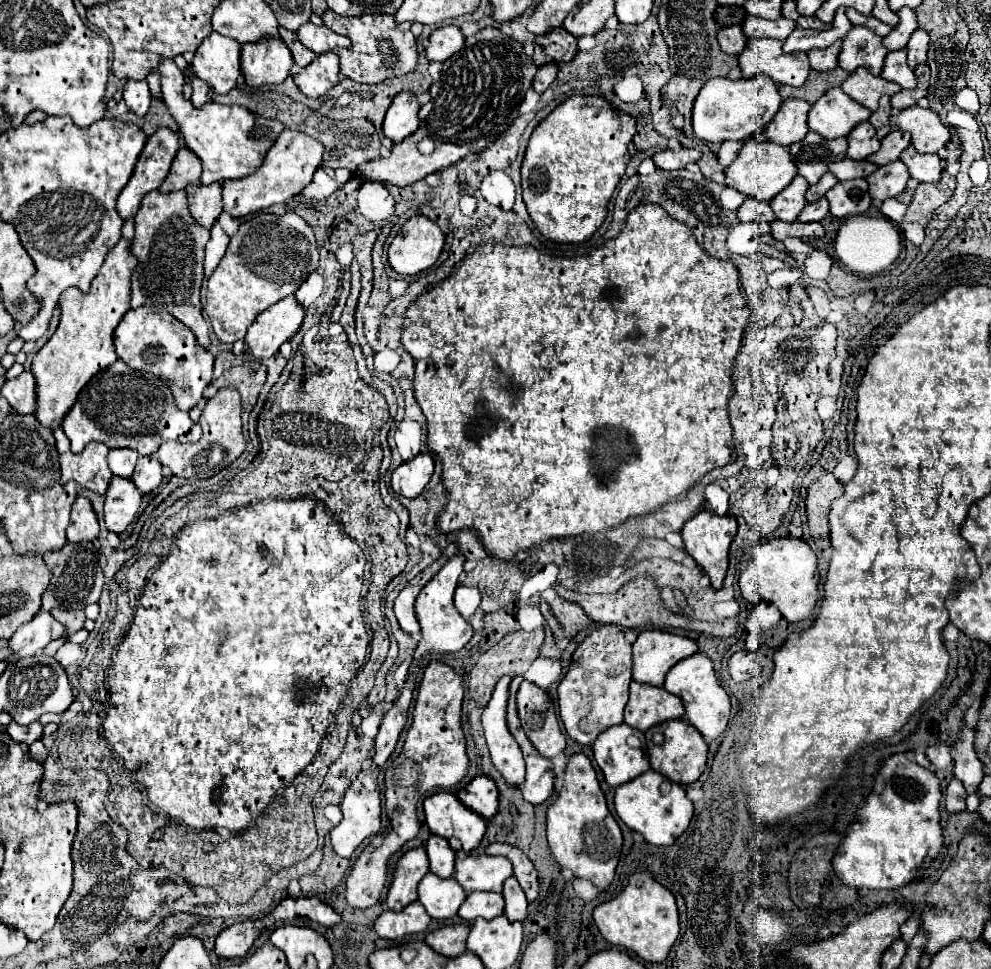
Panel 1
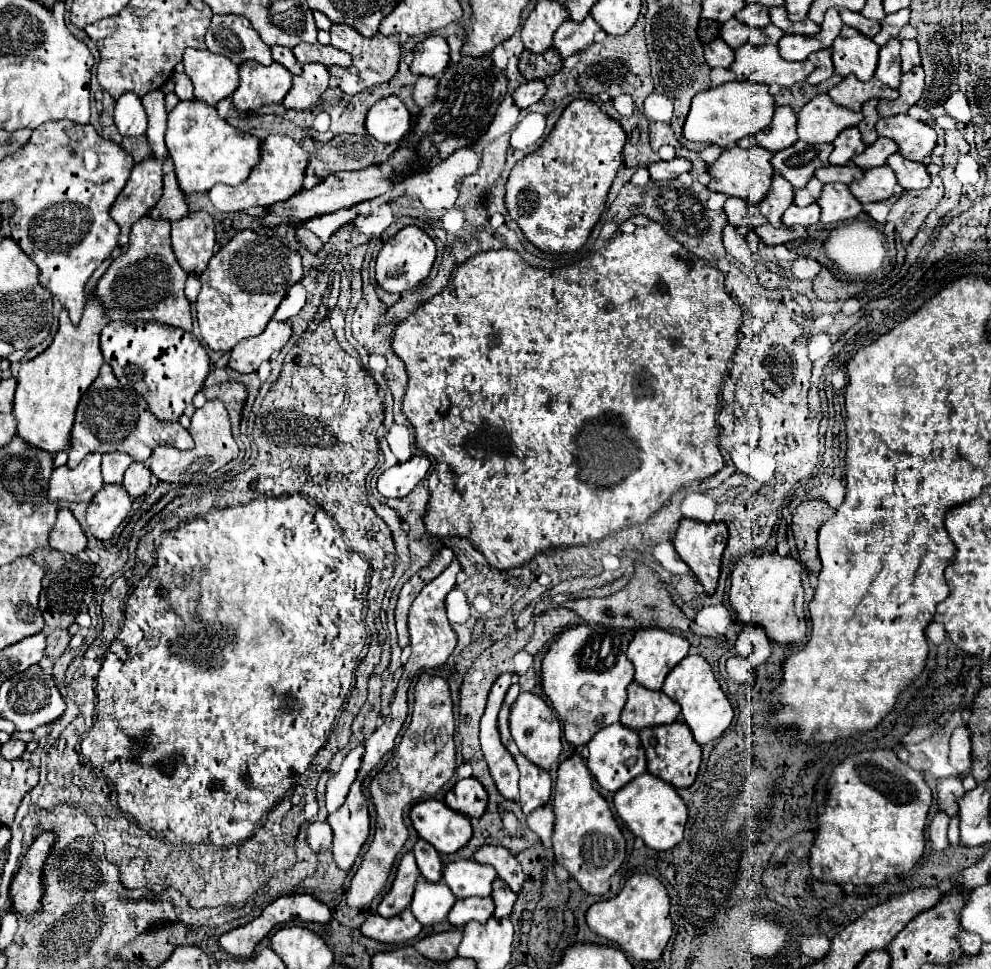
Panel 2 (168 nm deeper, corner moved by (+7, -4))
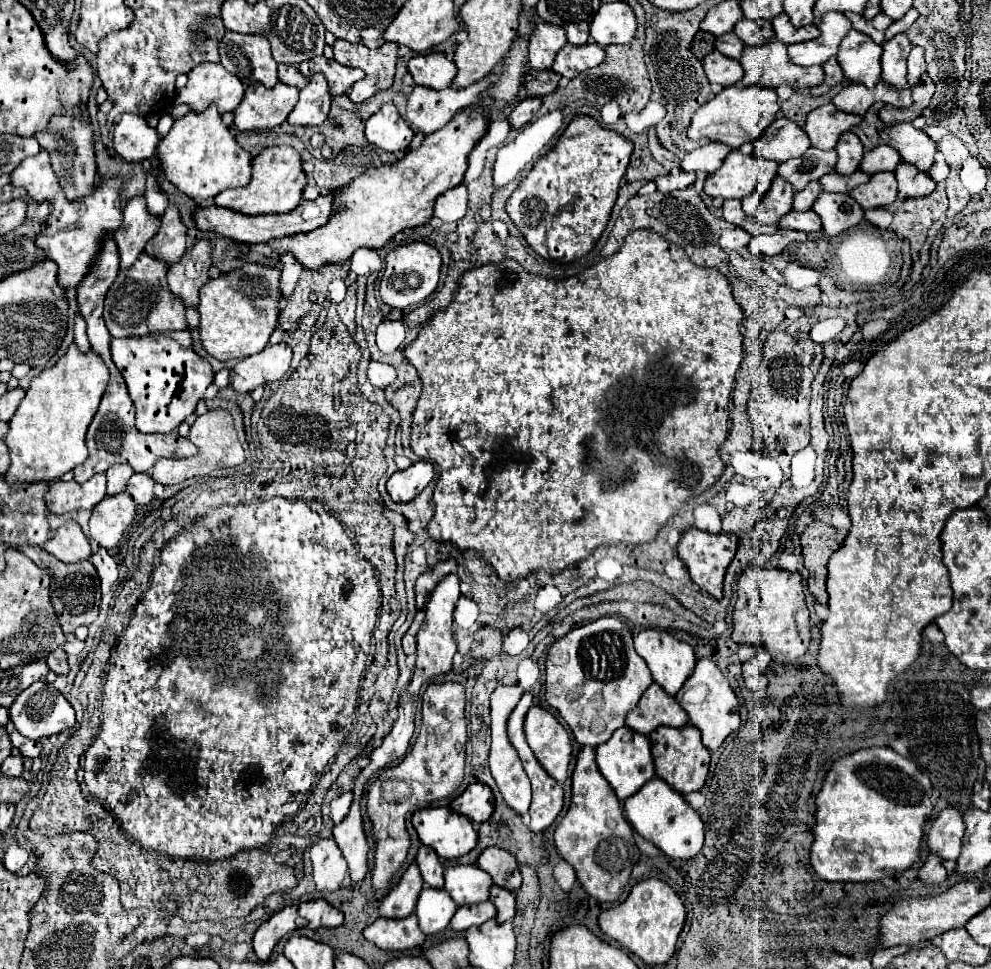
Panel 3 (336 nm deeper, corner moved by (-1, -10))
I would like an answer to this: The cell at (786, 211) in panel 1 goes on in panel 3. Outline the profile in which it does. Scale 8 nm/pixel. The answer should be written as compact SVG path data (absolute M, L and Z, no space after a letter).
M777 176L765 196L754 191L753 194L741 199L741 203L749 216L755 216L763 224L777 226L777 222L793 210L793 186L789 186L789 182Z

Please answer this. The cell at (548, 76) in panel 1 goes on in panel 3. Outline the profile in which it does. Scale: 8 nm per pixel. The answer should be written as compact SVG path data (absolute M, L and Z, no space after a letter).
M525 98L525 100L521 100L521 102L515 106L515 110L511 112L509 124L511 124L513 128L521 128L521 126L529 124L529 122L535 118L535 114L539 112L541 104L543 104L541 98Z

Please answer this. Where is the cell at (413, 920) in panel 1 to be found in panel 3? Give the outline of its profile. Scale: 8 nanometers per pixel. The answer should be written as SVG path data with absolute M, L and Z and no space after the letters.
M409 914L403 920L377 918L371 926L363 930L363 936L385 950L409 950L421 946L425 934L417 924L417 916Z

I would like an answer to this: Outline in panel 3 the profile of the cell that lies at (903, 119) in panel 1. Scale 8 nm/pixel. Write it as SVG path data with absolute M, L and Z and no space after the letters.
M911 122L885 126L879 130L879 136L885 144L897 148L903 162L915 164L923 172L929 172L933 166L937 144L923 130L917 130Z

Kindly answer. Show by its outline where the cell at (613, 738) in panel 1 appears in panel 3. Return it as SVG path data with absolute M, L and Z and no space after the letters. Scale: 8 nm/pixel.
M623 726L611 734L611 738L595 748L597 754L597 766L603 778L609 782L613 788L615 796L623 802L631 794L635 794L645 782L649 782L655 776L655 766L653 766L653 756L651 756L651 746L647 736Z

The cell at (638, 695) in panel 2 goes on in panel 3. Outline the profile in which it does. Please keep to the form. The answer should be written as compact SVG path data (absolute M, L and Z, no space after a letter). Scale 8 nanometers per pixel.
M651 684L643 692L639 704L627 714L627 726L641 734L649 734L659 726L681 728L687 722L689 718L679 702L673 696L665 694L657 684Z

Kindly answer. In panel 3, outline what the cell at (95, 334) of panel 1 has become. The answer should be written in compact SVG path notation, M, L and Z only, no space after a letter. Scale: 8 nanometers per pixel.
M71 344L67 354L57 360L49 370L43 370L31 380L31 386L21 400L17 412L9 420L9 432L5 442L11 454L11 466L7 470L9 482L53 482L65 472L87 460L85 432L99 400L109 382L109 368L93 350L81 352L77 344Z

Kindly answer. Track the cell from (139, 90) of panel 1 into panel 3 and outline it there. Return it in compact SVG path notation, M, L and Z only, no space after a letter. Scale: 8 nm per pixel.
M123 114L113 132L117 154L129 162L149 160L155 154L159 140L159 132L139 114Z

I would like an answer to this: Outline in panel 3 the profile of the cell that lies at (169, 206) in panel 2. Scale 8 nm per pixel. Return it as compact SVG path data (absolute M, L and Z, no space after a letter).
M171 202L163 214L159 232L147 242L145 252L149 256L161 258L167 264L171 264L177 258L181 258L181 254L185 254L185 250L187 250L187 228L181 220L181 212L179 212L177 204Z

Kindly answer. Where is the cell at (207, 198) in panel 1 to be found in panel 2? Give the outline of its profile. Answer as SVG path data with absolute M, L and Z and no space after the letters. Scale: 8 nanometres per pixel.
M207 212L189 214L171 224L171 244L177 262L187 274L199 276L213 256L215 226Z

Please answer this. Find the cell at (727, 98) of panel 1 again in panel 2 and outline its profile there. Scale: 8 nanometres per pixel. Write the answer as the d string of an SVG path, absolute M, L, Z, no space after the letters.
M725 82L723 86L695 94L689 116L683 126L683 136L691 142L717 144L719 148L735 146L743 136L757 134L769 126L775 112L775 100L767 84L757 82Z

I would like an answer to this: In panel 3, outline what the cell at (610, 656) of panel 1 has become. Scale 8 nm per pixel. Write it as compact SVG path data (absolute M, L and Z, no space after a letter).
M617 616L593 620L555 640L547 654L545 676L547 704L561 714L581 746L593 748L625 726L627 712L637 706L641 694L653 682L647 664L633 648L629 626Z

